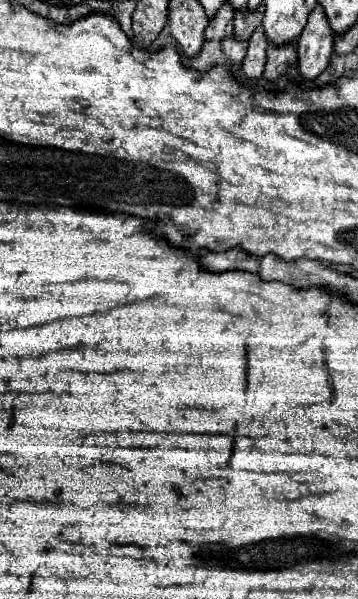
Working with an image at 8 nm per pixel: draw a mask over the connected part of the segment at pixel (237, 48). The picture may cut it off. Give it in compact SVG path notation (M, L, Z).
M226 38L222 42L222 52L232 66L240 66L246 56L246 42L238 42L236 38Z

